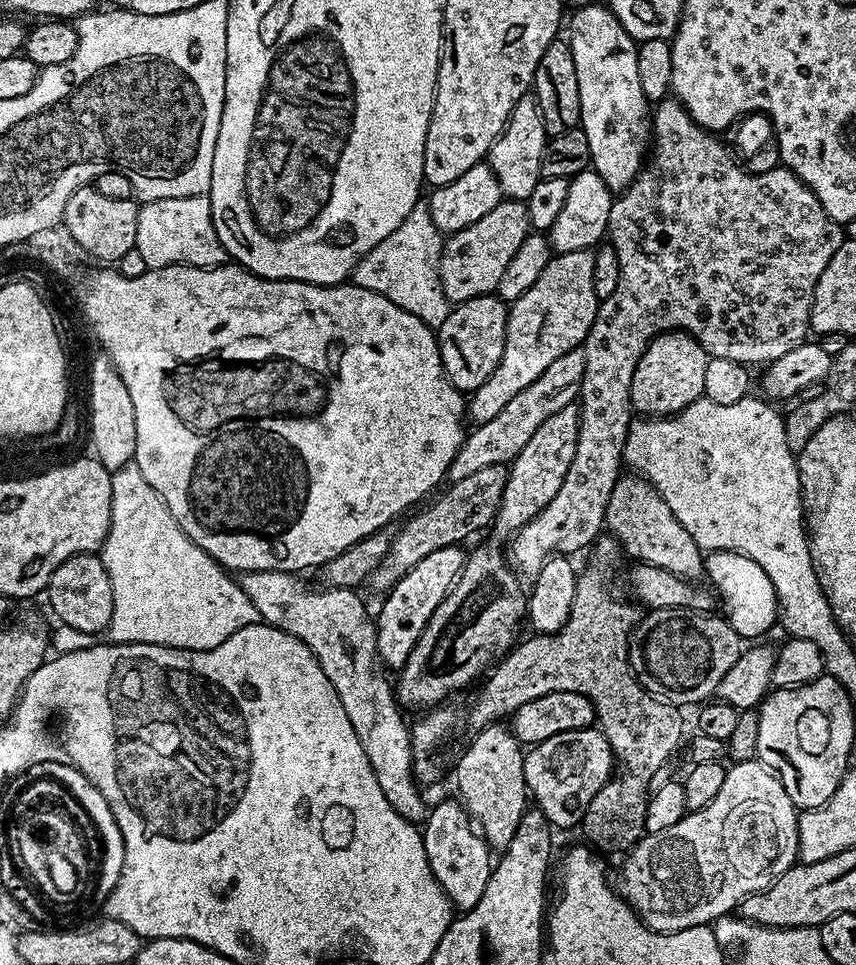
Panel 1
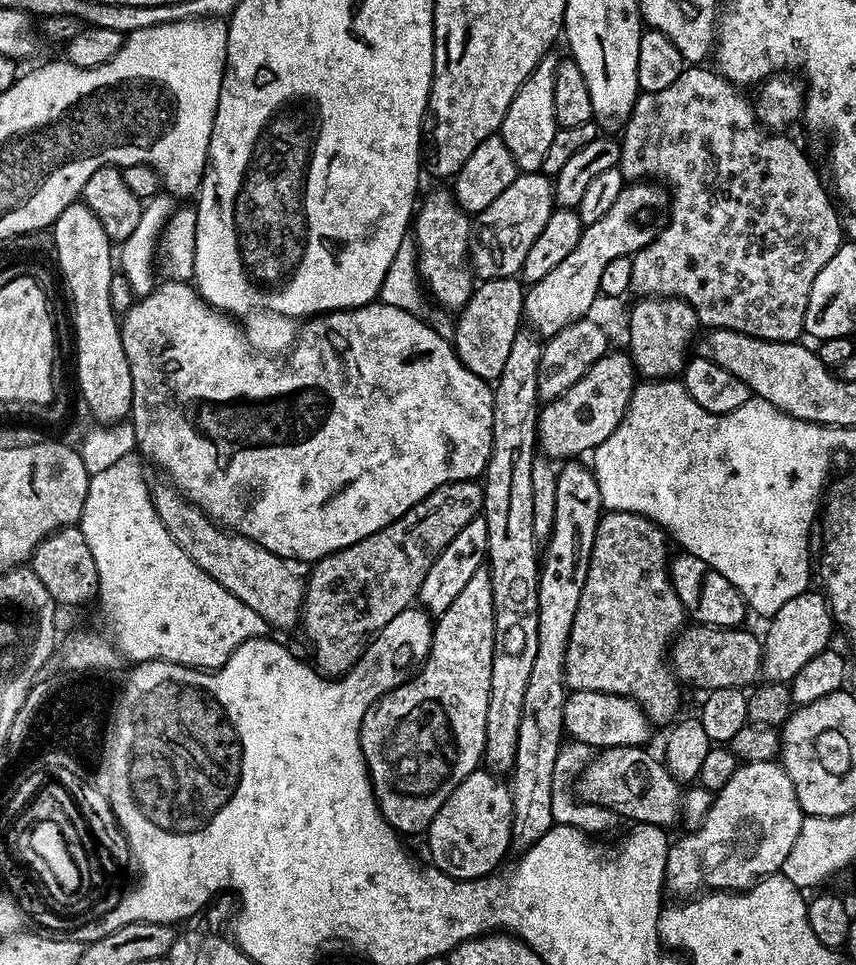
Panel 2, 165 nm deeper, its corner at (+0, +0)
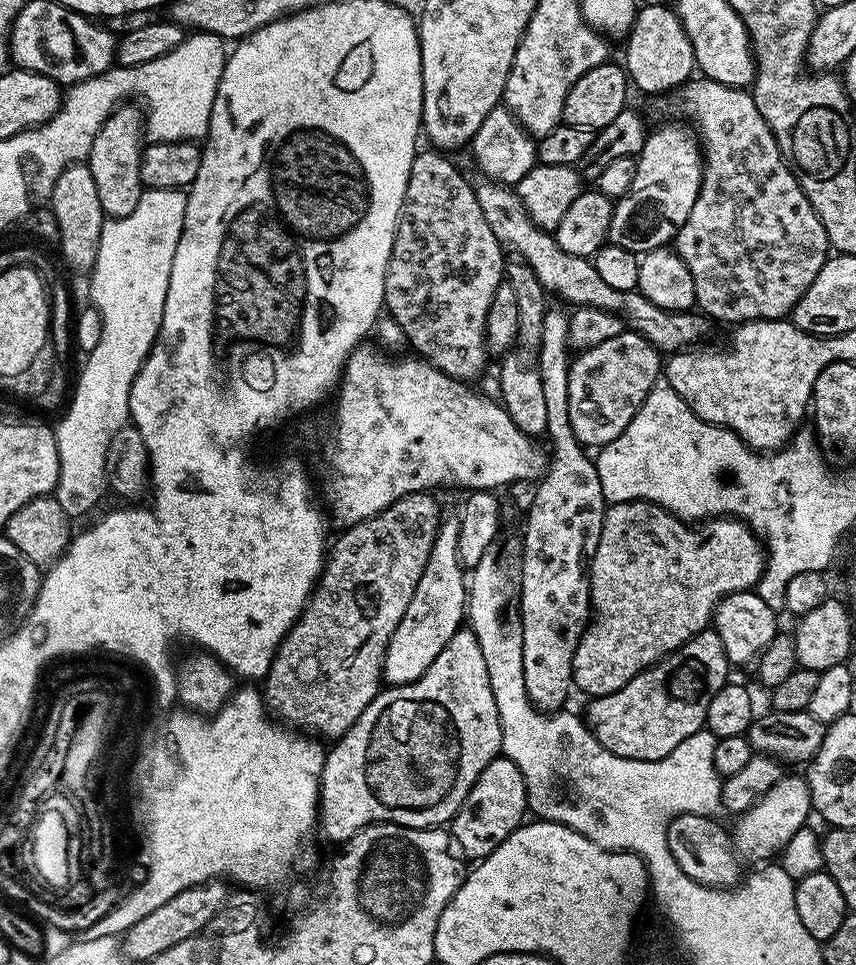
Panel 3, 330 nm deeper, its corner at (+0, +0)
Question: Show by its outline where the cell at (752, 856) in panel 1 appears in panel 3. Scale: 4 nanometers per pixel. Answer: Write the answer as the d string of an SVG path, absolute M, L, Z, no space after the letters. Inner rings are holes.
M781 775L780 781L770 790L766 790L764 797L753 808L739 813L737 820L740 821L737 822L736 829L733 827L730 832L732 843L741 857L749 856L752 860L760 860L756 862L767 861L775 857L772 856L775 852L777 855L787 846L798 829L809 823L808 815L811 817L813 812L807 779L803 775Z

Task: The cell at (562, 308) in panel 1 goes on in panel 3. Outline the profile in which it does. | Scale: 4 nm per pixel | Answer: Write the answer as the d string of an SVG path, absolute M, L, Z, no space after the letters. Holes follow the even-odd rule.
M679 123L664 124L657 132L647 133L645 145L635 157L634 182L612 209L608 231L611 243L637 254L662 248L675 241L690 218L702 182L704 157L695 131L687 123Z

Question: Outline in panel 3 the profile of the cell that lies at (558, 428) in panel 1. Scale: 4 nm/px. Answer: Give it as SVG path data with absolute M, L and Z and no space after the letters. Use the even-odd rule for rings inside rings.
M625 330L614 338L606 338L606 342L598 342L598 346L583 349L573 359L570 370L570 426L580 443L596 450L614 442L614 438L618 438L618 434L622 434L622 430L630 426L630 418L638 414L642 402L646 402L646 394L650 394L650 390L661 376L662 353L645 336L637 332Z

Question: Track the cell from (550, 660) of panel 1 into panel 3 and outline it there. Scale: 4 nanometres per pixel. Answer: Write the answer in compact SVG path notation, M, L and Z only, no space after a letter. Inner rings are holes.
M648 500L611 505L604 513L602 534L588 570L590 619L576 643L572 659L573 685L581 688L588 698L622 690L630 678L678 650L690 637L705 631L713 623L722 597L755 589L764 576L765 563L766 549L745 521L713 518L689 527Z

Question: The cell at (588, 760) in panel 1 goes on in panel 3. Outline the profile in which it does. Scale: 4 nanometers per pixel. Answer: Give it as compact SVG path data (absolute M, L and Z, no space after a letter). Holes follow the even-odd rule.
M682 813L669 822L668 845L670 854L674 854L674 862L682 866L682 870L690 878L708 884L712 888L731 888L741 883L741 857L738 855L729 829L723 828L718 819L709 816L699 816L694 813Z

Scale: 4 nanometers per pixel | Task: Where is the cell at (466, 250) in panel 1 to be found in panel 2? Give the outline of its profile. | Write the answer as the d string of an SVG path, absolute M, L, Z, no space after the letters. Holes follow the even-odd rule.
M541 171L516 175L514 182L510 182L510 186L506 186L506 190L502 190L502 194L498 194L498 198L486 206L486 210L475 213L472 232L468 236L468 258L473 273L481 281L516 276L523 269L530 246L534 246L534 238L542 234L542 226L546 226L553 210L553 181L549 177Z

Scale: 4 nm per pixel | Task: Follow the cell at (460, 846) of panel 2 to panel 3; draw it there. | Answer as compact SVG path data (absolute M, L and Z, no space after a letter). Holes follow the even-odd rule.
M501 754L484 767L482 774L478 774L470 794L466 794L462 806L450 821L450 836L465 857L468 855L472 862L479 862L502 846L512 831L525 823L527 812L528 795L522 770L518 770L514 762Z

